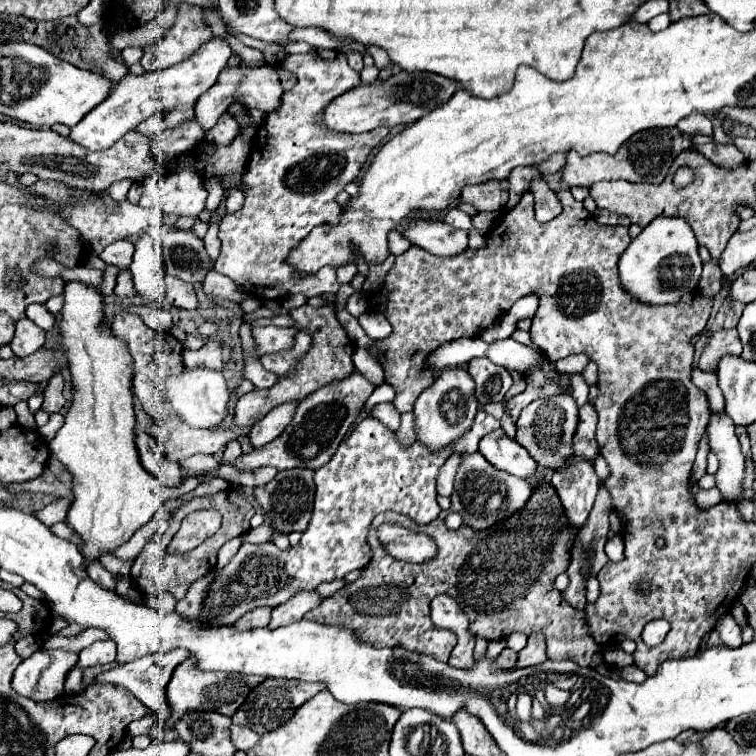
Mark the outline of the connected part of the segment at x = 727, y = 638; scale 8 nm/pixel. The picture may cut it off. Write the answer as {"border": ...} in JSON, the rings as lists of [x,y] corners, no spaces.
{"border":[[[731,615],[721,617],[715,629],[719,631],[719,635],[727,647],[739,647],[743,643],[741,641],[741,627],[735,623],[735,619]]]}

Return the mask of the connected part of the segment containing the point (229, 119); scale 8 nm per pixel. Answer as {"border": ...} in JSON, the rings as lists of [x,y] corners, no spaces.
{"border":[[[225,113],[221,115],[221,119],[217,121],[215,127],[211,127],[207,133],[205,133],[205,139],[207,141],[213,141],[213,143],[221,143],[221,145],[227,145],[231,143],[231,139],[239,133],[237,129],[237,121],[231,113]]]}

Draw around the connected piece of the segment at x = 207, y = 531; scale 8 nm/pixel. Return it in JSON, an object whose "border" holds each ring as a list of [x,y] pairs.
{"border":[[[197,510],[181,521],[179,531],[169,543],[171,553],[185,553],[195,549],[207,537],[215,535],[221,527],[221,515],[216,510]]]}

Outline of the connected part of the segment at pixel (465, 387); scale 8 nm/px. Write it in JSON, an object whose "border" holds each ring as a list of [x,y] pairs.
{"border":[[[449,367],[443,369],[437,379],[417,397],[415,401],[415,431],[417,439],[427,443],[431,449],[441,449],[447,443],[453,443],[457,437],[461,437],[473,423],[475,411],[477,411],[477,399],[475,399],[475,383],[473,377],[463,367]]]}

